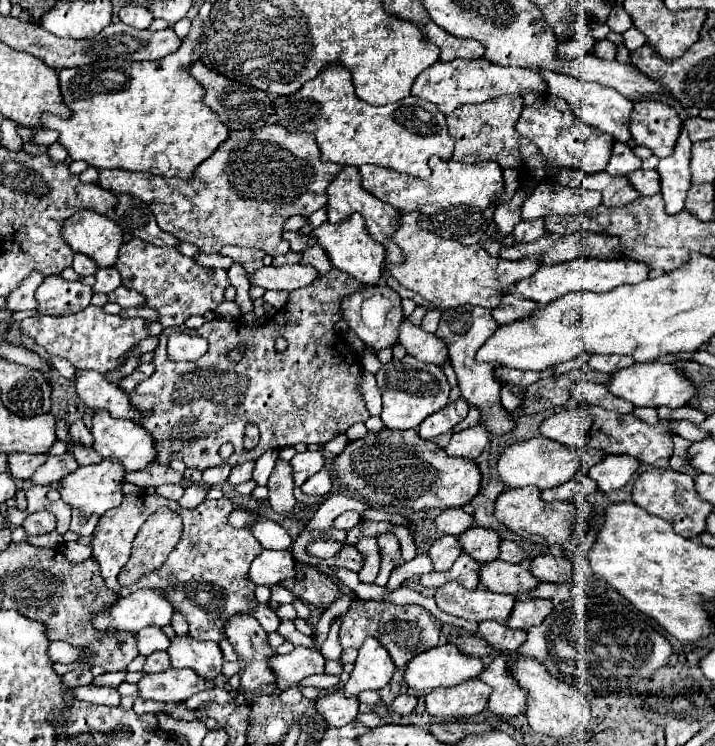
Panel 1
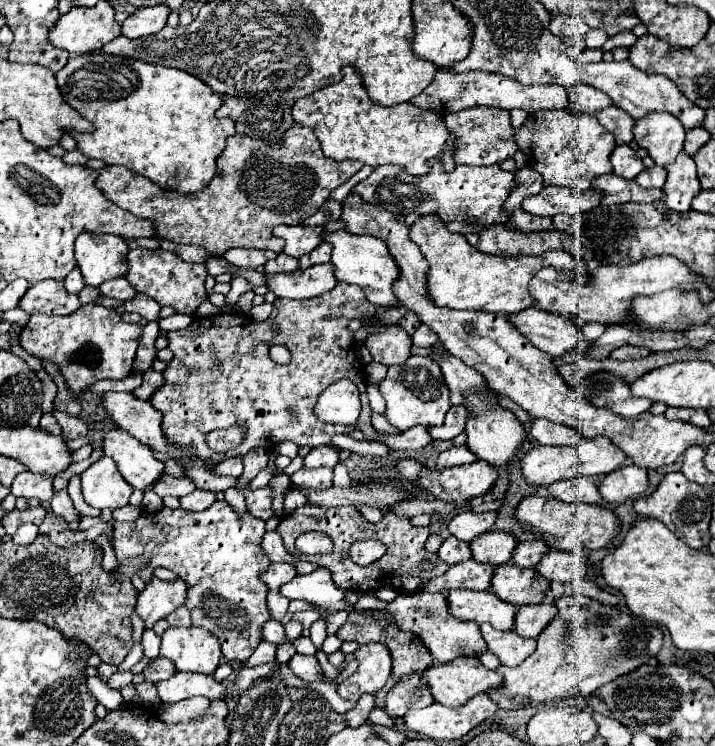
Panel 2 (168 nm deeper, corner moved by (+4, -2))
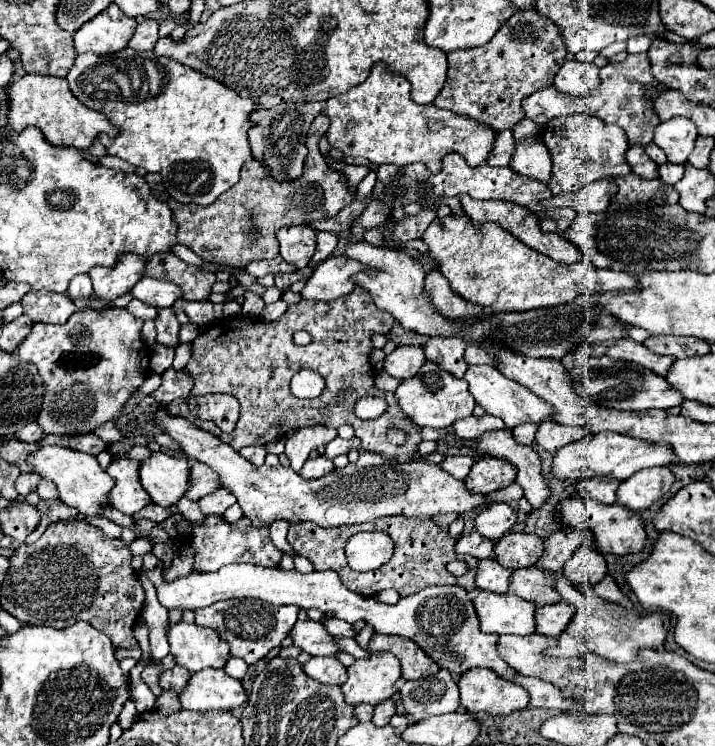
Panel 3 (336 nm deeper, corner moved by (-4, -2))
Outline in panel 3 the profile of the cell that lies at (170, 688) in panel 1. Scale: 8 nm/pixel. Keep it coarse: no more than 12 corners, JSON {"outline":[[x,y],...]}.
{"outline":[[220,668],[192,676],[186,710],[234,710],[248,700]]}

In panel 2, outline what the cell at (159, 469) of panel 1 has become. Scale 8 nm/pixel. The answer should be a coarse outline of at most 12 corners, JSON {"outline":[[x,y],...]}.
{"outline":[[166,472],[152,486],[158,496],[190,494],[190,478],[174,478]]}

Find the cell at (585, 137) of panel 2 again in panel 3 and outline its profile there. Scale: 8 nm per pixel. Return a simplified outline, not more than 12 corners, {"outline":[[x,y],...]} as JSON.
{"outline":[[594,116],[554,118],[542,140],[552,194],[632,172],[626,132]]}

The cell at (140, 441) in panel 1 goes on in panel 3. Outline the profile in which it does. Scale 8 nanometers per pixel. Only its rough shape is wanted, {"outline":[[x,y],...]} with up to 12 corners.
{"outline":[[154,452],[140,466],[154,504],[176,506],[188,490],[186,456]]}

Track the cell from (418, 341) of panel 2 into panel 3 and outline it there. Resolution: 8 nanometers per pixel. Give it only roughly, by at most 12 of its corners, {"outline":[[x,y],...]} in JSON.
{"outline":[[430,338],[426,360],[456,378],[468,370],[462,338]]}

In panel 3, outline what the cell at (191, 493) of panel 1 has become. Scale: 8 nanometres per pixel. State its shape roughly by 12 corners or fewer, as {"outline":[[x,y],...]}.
{"outline":[[226,488],[204,496],[198,504],[206,514],[222,516],[236,502]]}

